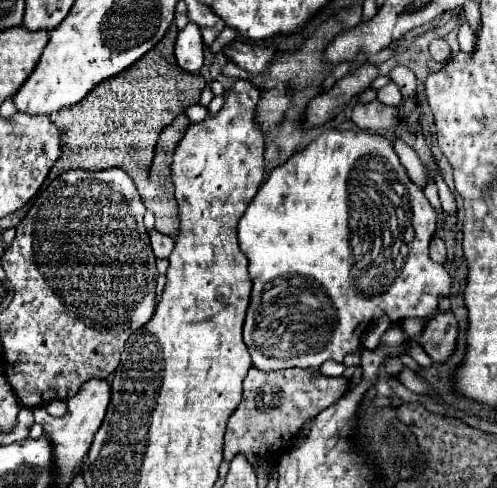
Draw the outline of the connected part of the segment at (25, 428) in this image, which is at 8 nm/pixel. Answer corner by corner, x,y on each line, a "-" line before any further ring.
21,407
21,411
19,411
19,441
29,435
29,429
33,427
33,423
35,423
33,421
33,411

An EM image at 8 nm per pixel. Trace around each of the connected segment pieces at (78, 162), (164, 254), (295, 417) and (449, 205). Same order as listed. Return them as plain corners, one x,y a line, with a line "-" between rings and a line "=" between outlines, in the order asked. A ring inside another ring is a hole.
171,25
167,35
145,57
141,57
137,65
131,65
129,69
125,69
125,73
119,73
117,77
113,77
113,81
95,85
93,93
89,93
85,101
79,101
77,105
61,109
61,113
57,113
55,125
61,131
61,157
57,159
57,165
51,169
49,177
57,177
69,169
93,171
121,167
135,179
135,169
151,167
153,149
159,159
155,165
163,167
163,171
157,175
169,177
169,171
165,167
171,165
173,149
189,127
189,119
185,115
177,115
183,113
189,105
195,105
207,85
201,75
193,75
177,67
177,61
173,57
175,39
177,27
=
155,229
149,235
151,235
151,249
153,249
155,257
157,259
167,259
171,255
171,251
173,251
175,241
171,237
167,237
167,235
155,233
=
251,367
243,379
243,399
227,423
225,459
229,461
241,453
253,465
259,465
261,461
277,463
277,459
289,451
289,439
301,429
303,421
333,405
341,395
345,395
345,391
345,377
323,377
307,369
283,369
267,373
=
436,169
436,180
435,184
438,189
438,194
440,197
442,208
445,212
455,214
458,212
457,202
455,195
450,191
448,185
445,183
441,172

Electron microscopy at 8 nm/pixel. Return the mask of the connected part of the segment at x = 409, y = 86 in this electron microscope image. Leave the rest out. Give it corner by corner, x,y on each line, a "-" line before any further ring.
397,65
397,67
389,73
389,77
395,81
395,85
399,87
399,91
401,91
403,97
415,95
415,75
413,75
407,67

